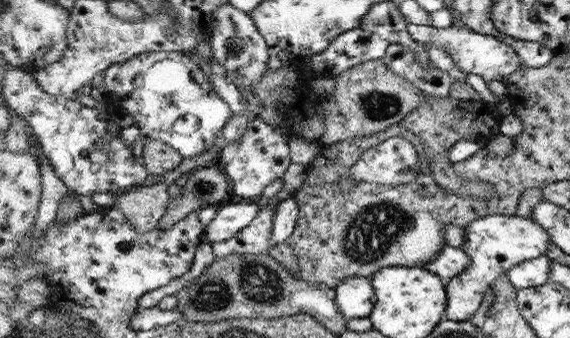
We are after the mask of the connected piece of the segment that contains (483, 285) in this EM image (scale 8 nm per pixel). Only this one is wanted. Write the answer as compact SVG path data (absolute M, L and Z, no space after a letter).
M496 214L474 219L468 227L464 227L464 245L461 247L470 256L470 267L457 278L447 281L449 307L445 311L445 319L468 320L470 315L476 313L486 290L499 279L500 274L520 262L544 256L551 242L549 231L532 218Z

